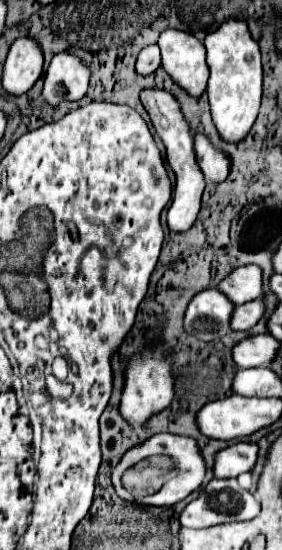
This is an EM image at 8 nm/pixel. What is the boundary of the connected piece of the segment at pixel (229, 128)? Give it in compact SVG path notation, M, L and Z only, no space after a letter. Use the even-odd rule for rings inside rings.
M225 21L217 31L209 33L203 41L207 49L207 65L211 69L207 95L211 103L213 123L219 137L227 143L239 143L251 131L261 103L261 53L259 45L251 39L245 21Z

